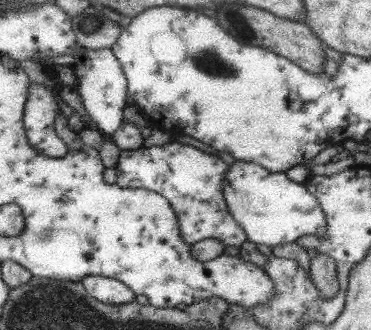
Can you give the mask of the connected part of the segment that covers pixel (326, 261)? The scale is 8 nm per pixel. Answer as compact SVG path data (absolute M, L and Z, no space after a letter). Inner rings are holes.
M318 253L310 262L310 275L321 298L330 299L339 291L336 261L328 254Z

